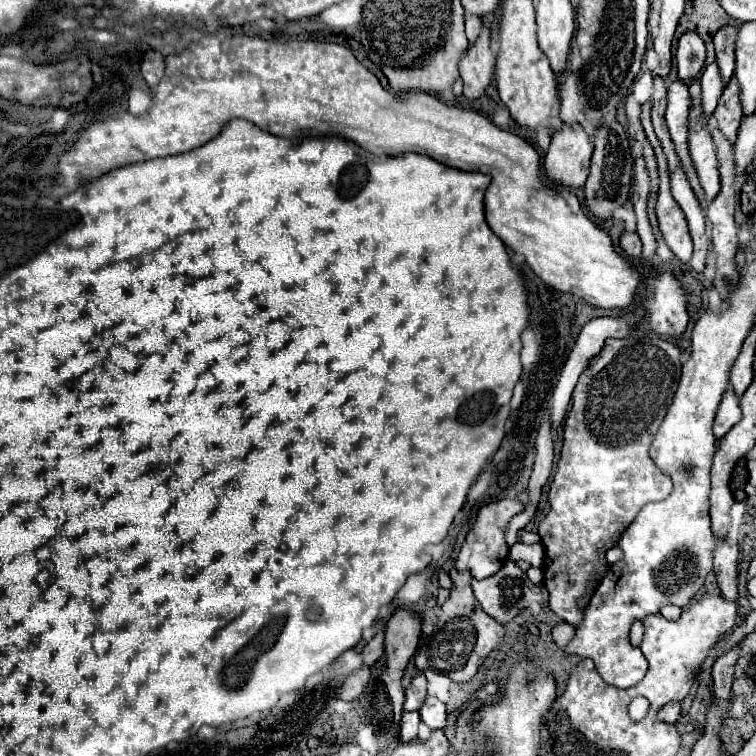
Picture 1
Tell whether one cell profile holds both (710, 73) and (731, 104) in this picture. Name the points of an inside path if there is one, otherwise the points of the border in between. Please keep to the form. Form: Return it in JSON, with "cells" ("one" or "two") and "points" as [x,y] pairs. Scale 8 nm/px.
{"cells":"two","points":[[712,119],[713,113],[717,108],[719,99],[723,94],[724,86]]}

